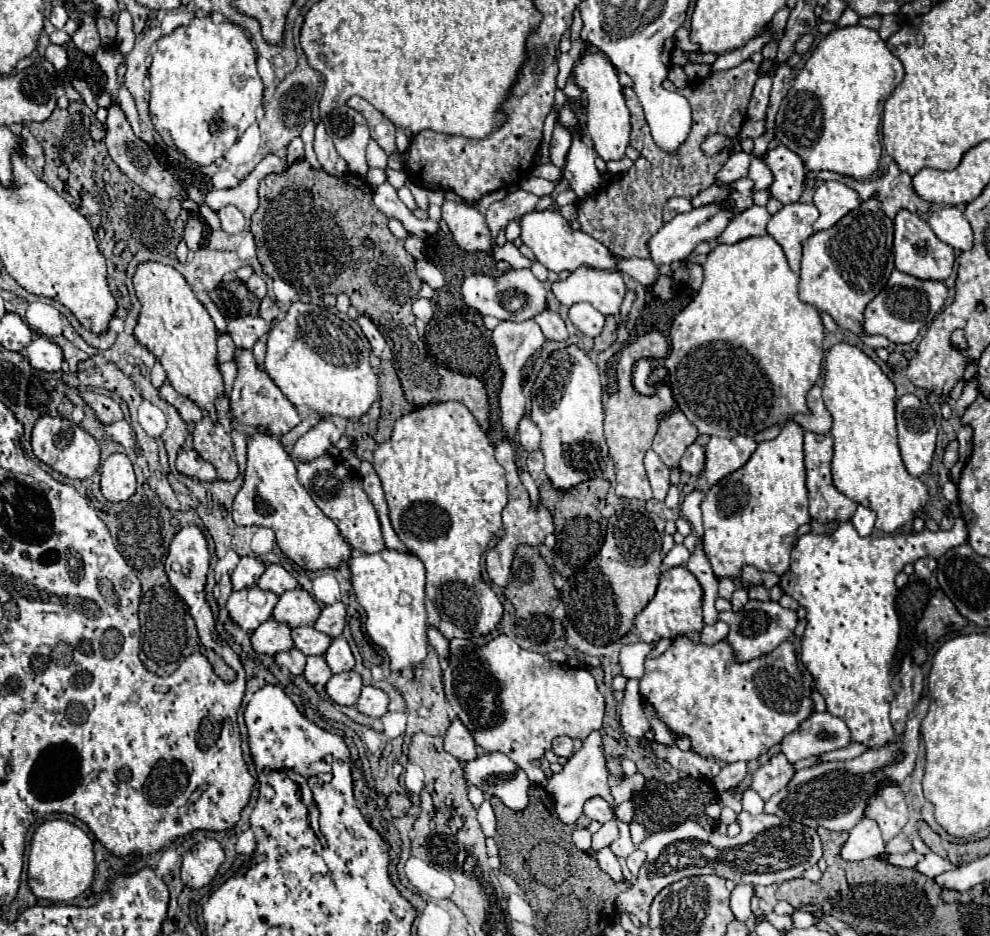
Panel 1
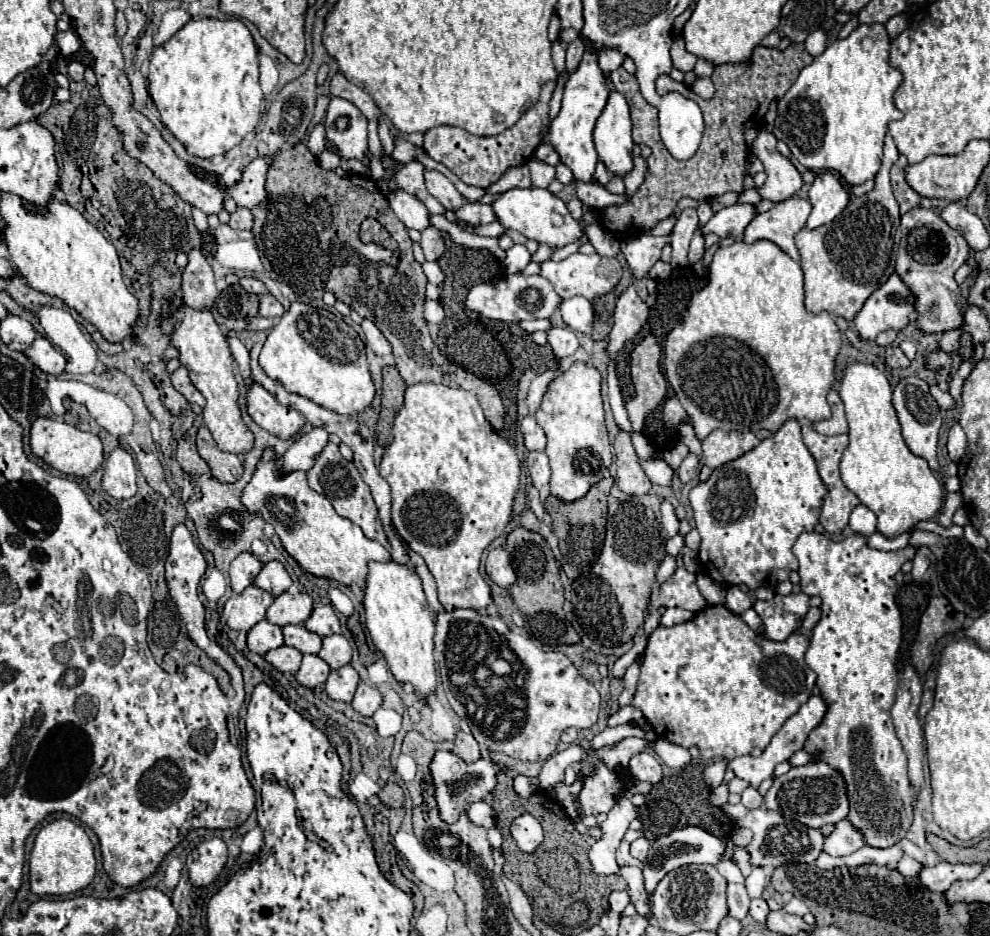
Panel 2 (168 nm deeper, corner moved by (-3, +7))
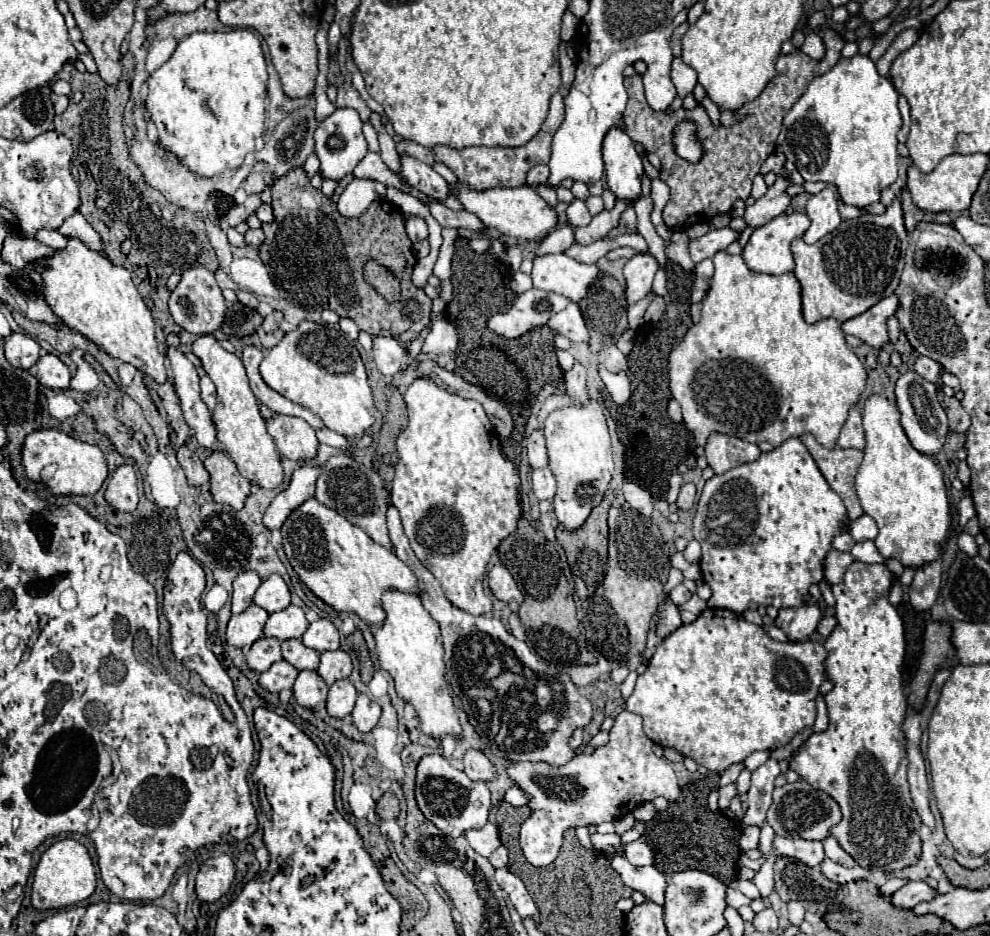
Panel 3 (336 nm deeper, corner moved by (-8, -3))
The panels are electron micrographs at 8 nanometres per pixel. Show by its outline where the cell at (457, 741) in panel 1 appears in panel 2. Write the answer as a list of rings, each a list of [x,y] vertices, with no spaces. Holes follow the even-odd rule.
[[[458,731],[456,733],[456,739],[454,739],[454,753],[458,757],[462,757],[466,763],[472,763],[480,757],[480,749],[478,749],[478,743],[476,739],[472,737],[472,733],[464,733],[464,731]]]

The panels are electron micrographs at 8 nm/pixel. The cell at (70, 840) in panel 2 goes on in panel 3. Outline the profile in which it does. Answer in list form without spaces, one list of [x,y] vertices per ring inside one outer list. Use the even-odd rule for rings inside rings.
[[[75,839],[57,841],[39,859],[39,865],[37,865],[35,877],[33,877],[31,905],[39,911],[75,905],[75,903],[87,899],[95,891],[95,881],[97,881],[95,867],[93,867],[93,861],[89,857],[87,849]]]

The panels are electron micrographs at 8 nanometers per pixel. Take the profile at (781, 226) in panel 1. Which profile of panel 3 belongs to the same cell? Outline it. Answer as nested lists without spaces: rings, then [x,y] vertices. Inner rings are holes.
[[[785,213],[775,217],[773,221],[769,221],[767,225],[755,229],[747,241],[747,245],[743,247],[743,259],[747,263],[747,267],[755,273],[769,273],[769,275],[783,275],[793,271],[795,263],[793,263],[793,255],[791,255],[791,241],[795,237],[801,237],[807,229],[809,229],[809,217],[805,213]]]

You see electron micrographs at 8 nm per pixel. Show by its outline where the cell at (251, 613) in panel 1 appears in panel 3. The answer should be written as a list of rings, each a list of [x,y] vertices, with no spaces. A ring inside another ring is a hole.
[[[249,605],[243,613],[233,615],[227,623],[227,643],[239,649],[251,647],[263,635],[267,617],[269,613],[257,605]]]

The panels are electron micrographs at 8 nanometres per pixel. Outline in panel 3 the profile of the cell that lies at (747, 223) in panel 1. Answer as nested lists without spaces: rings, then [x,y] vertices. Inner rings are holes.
[[[725,227],[725,229],[717,229],[717,231],[709,231],[699,239],[691,239],[689,241],[689,255],[695,263],[713,257],[717,251],[727,249],[731,241],[737,239],[737,231]]]

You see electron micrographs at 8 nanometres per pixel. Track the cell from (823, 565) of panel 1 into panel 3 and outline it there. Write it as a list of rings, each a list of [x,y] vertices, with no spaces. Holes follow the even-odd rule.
[[[853,561],[845,573],[843,583],[833,585],[837,627],[823,643],[829,657],[825,663],[827,677],[835,687],[825,695],[829,709],[829,727],[823,733],[813,733],[799,749],[795,749],[789,769],[799,773],[811,787],[825,791],[841,807],[841,821],[831,827],[831,835],[839,841],[845,853],[863,869],[881,869],[895,873],[909,865],[915,865],[921,857],[919,827],[921,819],[913,809],[907,783],[907,749],[901,723],[905,721],[907,701],[903,695],[901,665],[905,657],[903,621],[897,609],[889,603],[887,595],[893,585],[893,573],[885,565],[867,565]]]

